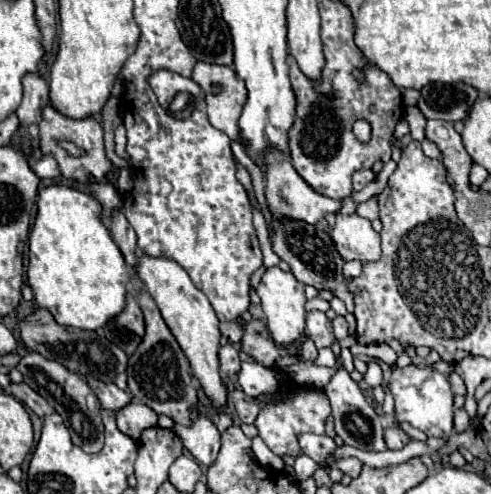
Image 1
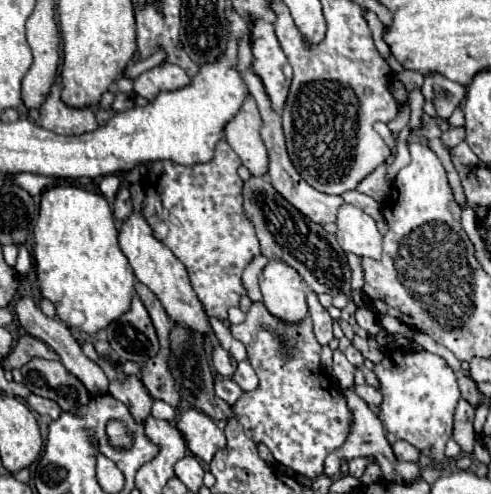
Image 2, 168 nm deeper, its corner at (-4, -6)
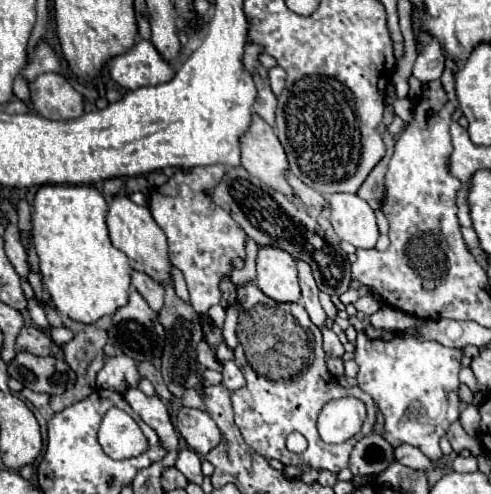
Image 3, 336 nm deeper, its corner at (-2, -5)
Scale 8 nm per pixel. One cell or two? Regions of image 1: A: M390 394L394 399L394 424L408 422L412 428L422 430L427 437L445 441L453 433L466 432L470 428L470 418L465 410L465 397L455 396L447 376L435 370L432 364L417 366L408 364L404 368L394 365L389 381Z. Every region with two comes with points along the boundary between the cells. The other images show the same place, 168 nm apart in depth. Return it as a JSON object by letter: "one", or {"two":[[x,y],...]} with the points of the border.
{"A":{"two":[[455,396],[452,400],[452,426],[455,432]]}}

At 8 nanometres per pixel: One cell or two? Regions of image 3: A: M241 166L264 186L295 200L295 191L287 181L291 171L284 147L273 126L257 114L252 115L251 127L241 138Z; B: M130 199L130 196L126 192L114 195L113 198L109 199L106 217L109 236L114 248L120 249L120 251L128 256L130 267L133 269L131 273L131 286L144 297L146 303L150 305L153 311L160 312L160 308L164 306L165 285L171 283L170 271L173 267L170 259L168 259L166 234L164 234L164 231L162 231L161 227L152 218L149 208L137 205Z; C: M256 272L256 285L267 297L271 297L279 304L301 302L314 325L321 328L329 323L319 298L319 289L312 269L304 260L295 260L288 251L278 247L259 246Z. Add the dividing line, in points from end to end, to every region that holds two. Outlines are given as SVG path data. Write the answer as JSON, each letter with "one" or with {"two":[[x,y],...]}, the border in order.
{"A":"one","B":{"two":[[133,270],[146,272],[164,286]]},"C":{"two":[[296,260],[298,281],[301,301]]}}

